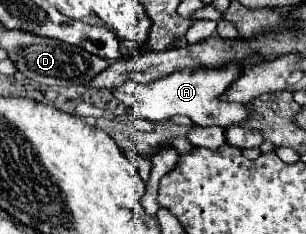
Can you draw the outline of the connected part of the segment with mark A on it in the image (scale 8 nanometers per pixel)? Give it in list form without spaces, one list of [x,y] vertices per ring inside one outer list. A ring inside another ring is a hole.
[[[229,66],[229,70],[177,70],[151,84],[125,82],[113,90],[113,96],[127,104],[135,114],[151,122],[163,122],[177,114],[189,116],[197,126],[221,126],[229,128],[251,116],[249,106],[233,106],[233,102],[217,102],[217,98],[229,88],[229,82],[241,74],[239,66]]]

